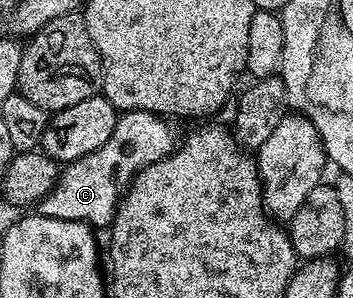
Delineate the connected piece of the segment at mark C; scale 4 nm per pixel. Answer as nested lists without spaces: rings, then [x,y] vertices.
[[[121,112],[111,138],[107,138],[99,150],[83,154],[83,158],[64,165],[60,169],[56,186],[42,200],[37,201],[36,211],[47,218],[83,220],[94,229],[108,229],[122,195],[133,183],[134,176],[175,151],[175,140],[173,144],[173,132],[169,124],[166,117],[153,112]]]

